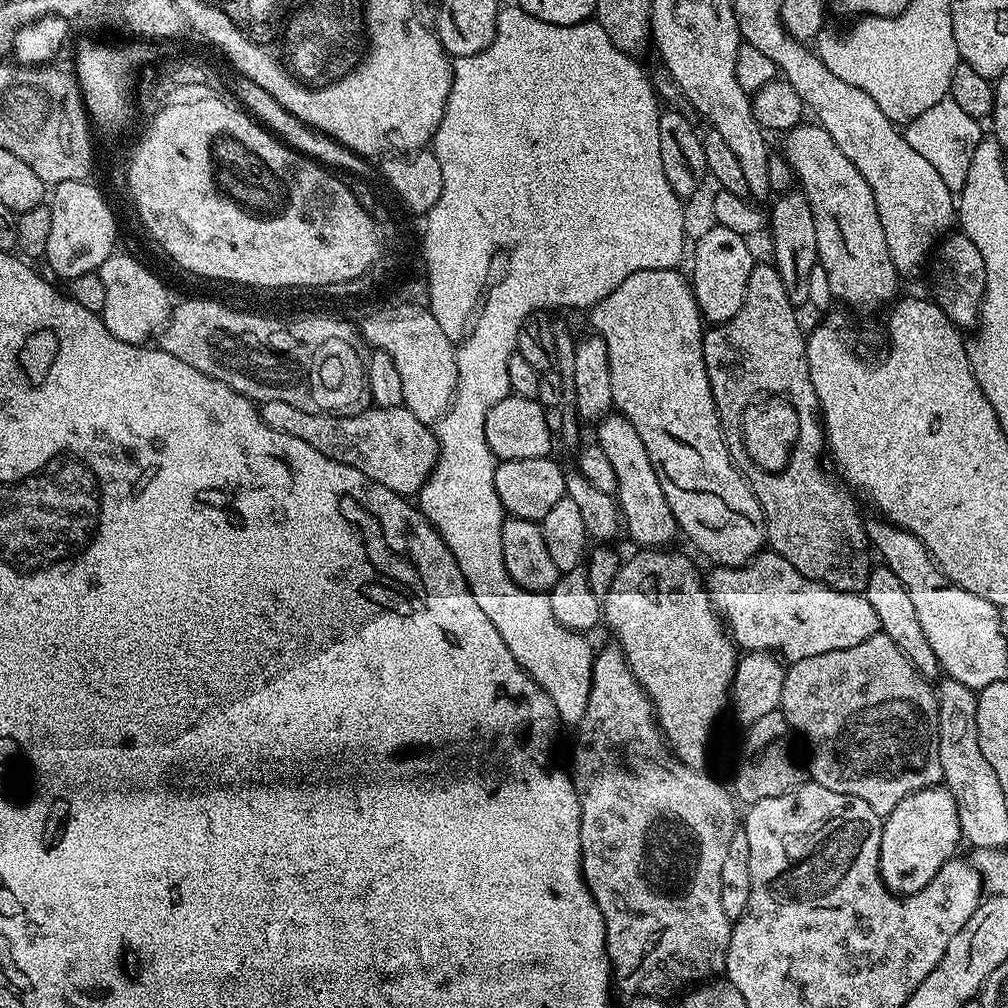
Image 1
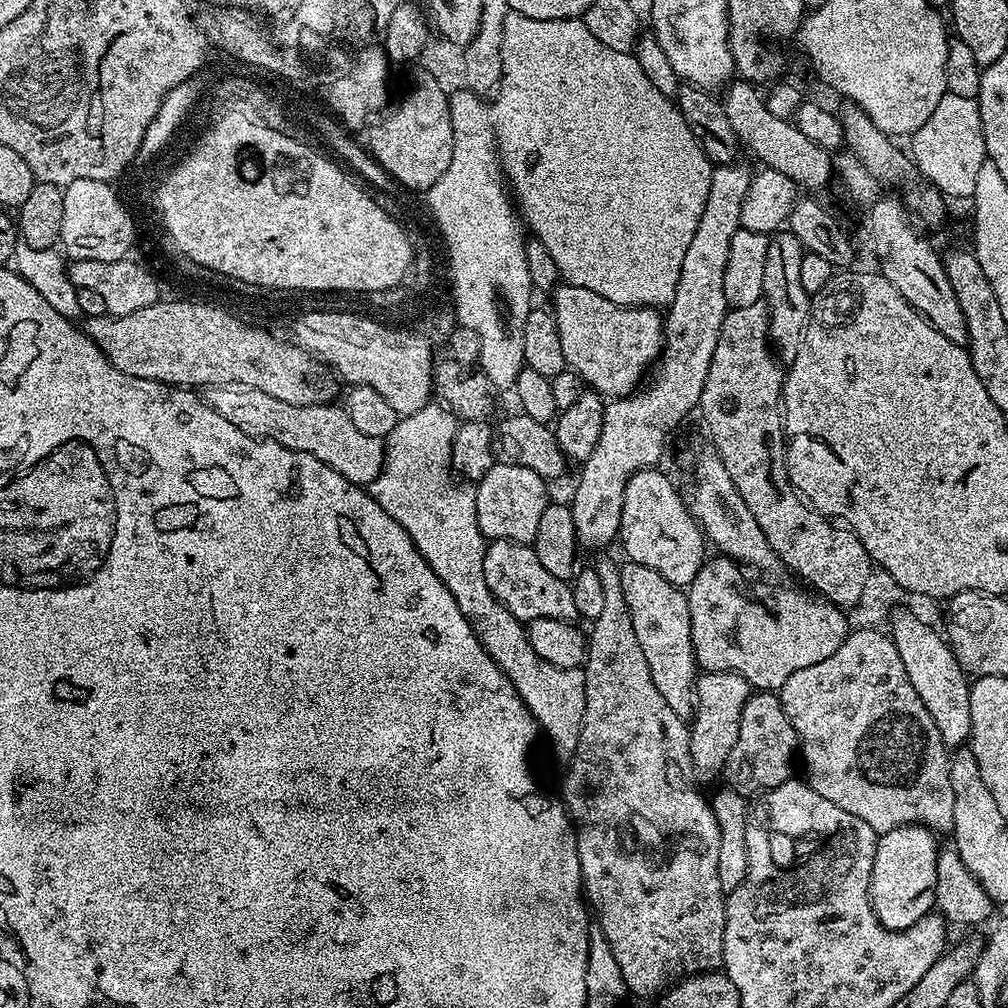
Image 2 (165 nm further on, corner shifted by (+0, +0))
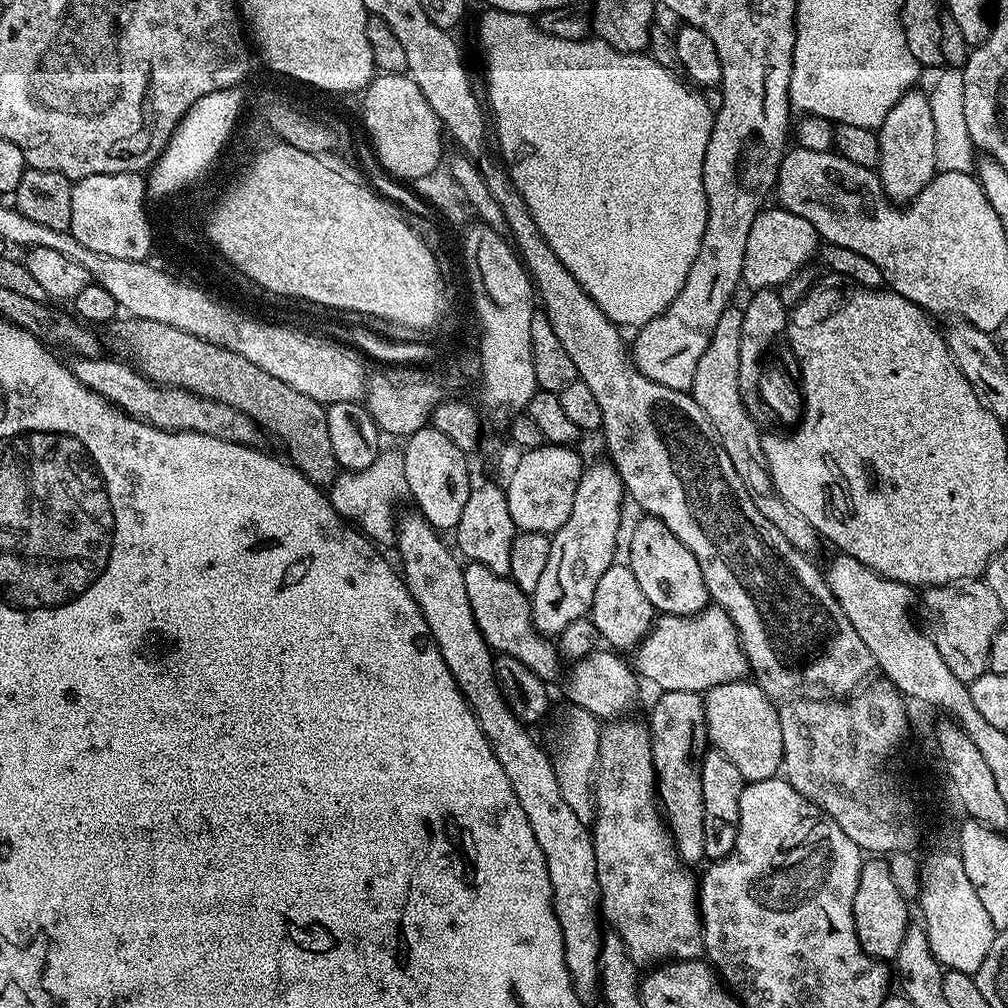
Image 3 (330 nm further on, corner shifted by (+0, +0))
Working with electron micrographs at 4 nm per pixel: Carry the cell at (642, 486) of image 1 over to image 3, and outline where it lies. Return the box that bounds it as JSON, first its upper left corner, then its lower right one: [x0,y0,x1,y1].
[626,514,710,616]

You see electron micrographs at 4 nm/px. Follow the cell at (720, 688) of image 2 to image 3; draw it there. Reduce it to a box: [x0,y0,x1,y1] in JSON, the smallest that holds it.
[646,690,705,865]

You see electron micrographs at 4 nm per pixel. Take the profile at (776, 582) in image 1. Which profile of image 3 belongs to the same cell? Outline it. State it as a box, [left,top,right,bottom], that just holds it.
[634,606,750,694]

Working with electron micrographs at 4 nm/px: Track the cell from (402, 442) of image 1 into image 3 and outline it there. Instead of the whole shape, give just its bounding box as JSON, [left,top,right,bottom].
[71,356,262,445]

